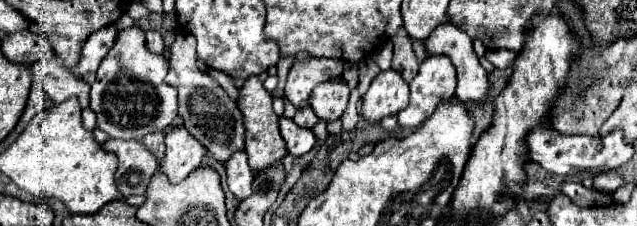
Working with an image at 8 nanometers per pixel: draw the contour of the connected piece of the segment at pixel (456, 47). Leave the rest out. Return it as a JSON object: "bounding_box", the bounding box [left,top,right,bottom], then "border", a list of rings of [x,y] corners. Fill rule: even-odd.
{"bounding_box":[424,24,490,102],"border":[[[440,24],[434,28],[430,38],[424,42],[426,50],[436,56],[444,54],[452,60],[458,72],[456,98],[462,102],[486,102],[490,94],[488,72],[480,66],[478,56],[474,54],[472,40],[454,24]]]}

